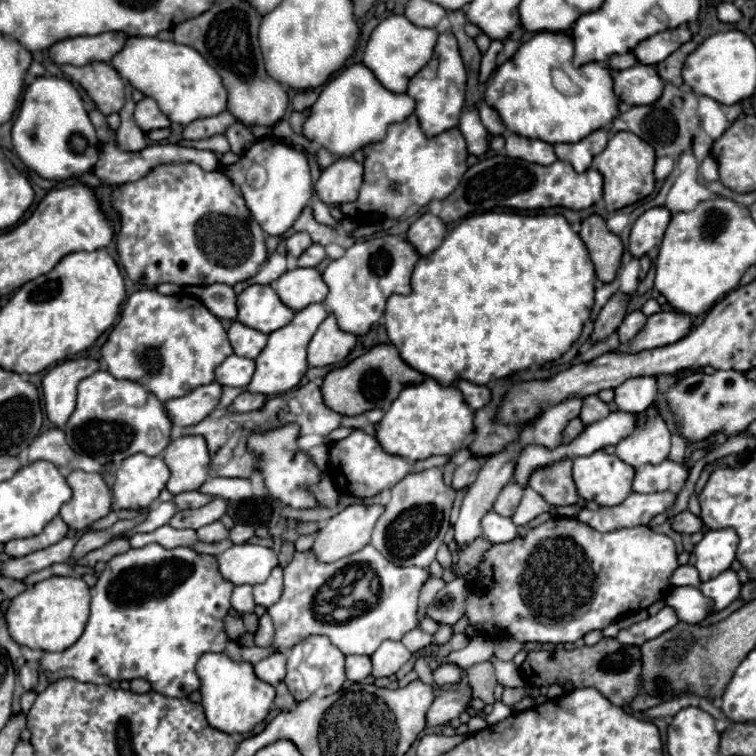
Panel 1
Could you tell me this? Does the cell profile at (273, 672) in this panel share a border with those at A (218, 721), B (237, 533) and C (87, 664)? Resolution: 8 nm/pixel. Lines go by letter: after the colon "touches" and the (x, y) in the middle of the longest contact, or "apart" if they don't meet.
A: touches (260, 678)
B: apart
C: touches (265, 657)

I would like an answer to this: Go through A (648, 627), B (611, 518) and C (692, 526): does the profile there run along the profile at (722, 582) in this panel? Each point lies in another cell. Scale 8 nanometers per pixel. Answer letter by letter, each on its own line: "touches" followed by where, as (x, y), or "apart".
A: apart
B: apart
C: apart

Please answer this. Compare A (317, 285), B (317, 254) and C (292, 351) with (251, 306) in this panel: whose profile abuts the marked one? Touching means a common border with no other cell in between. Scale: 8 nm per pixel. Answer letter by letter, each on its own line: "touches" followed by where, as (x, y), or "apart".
A: touches (281, 300)
B: apart
C: touches (283, 325)

